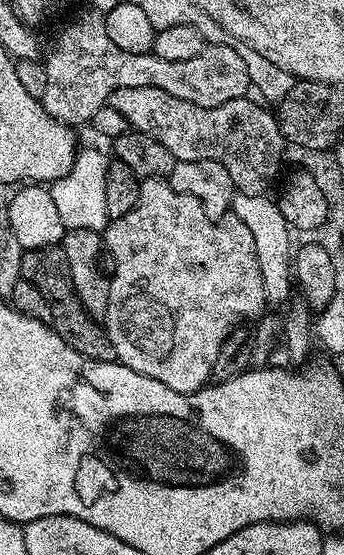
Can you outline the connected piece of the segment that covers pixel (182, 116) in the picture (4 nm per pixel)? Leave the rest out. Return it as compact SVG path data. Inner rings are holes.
M128 86L124 90L113 92L108 102L112 110L118 110L120 114L124 114L127 125L133 131L143 132L156 138L160 146L168 146L175 160L220 162L220 166L228 170L235 192L264 196L271 191L269 188L273 186L274 179L282 168L282 151L287 151L288 145L282 136L277 115L271 109L269 112L268 109L261 108L256 101L250 99L243 98L224 102L224 106L205 108L196 106L196 102L184 102L184 98L172 98L172 94L164 94L164 90L156 90L152 86Z

